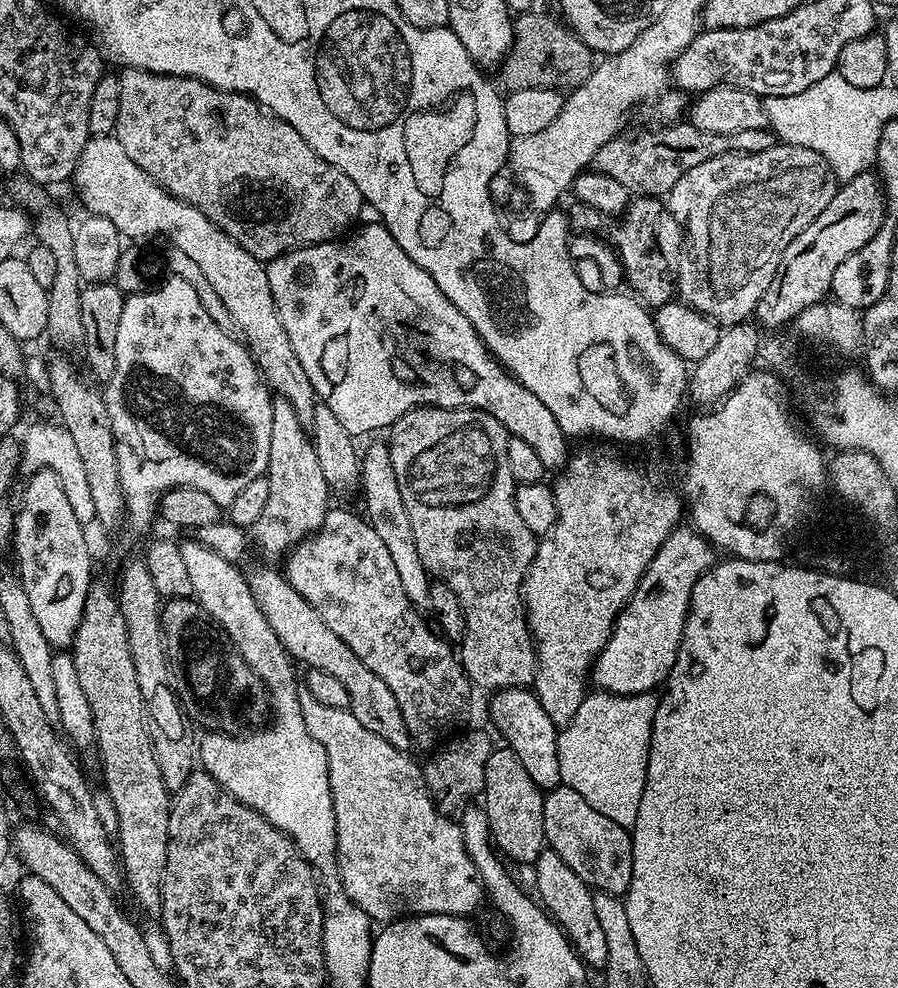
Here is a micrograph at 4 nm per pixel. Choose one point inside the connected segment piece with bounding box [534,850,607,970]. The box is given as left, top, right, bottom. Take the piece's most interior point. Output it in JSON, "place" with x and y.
{"place":[570,902]}

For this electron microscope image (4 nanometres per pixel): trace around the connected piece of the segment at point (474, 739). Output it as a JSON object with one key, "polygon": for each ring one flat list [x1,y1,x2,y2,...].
{"polygon":[[482,730,453,735,433,751,428,761,423,761,422,771,428,792,437,809,445,814,456,814,469,807,472,800,483,793,486,760,492,753,494,741]]}

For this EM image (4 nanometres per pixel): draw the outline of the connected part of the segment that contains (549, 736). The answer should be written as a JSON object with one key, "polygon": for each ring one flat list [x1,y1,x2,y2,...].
{"polygon":[[503,688,500,692,491,693,488,712,492,715,492,724,500,731,505,745,518,754,522,766,526,766,526,774,534,778,541,790,561,787,558,770,558,729,550,722,550,714,542,710,542,702,535,691,528,688]]}

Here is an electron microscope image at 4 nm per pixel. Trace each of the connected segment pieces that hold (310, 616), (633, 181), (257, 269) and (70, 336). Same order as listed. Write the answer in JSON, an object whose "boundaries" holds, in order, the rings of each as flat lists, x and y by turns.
{"boundaries":[[[259,567,251,574,255,576,256,584,260,584,259,609,265,615,266,622,270,622,270,630,278,634,289,656,295,661,301,660,308,668,334,674,334,678,346,686,346,694,350,694,352,699,350,711,354,718,358,718,358,722,362,722,362,726,366,726,366,730,378,734,378,738,386,738,390,746,411,749,413,742,406,730,406,718,402,718,402,710,398,710,398,698,394,698,390,686,386,686,386,682,382,682,382,678,378,678,378,674,374,674,374,670,370,670,370,666,366,666,366,662,358,658,358,654,354,654,354,650,350,650,350,646,346,646,346,642,342,642,342,638,338,638,338,634,334,634,326,622,322,622,322,614,318,614,318,610,314,610,314,606,310,606,310,602,290,586,287,577,279,569]],[[676,122,671,126,660,126,664,128,652,128,649,132,640,132,637,136,625,136,625,134,619,134,613,137,612,140,606,142,592,158,592,164,594,165,595,171,604,172,610,178,615,178,617,182,622,182,622,186,626,186,626,190,633,197,639,196,652,196,657,198,667,197,669,190,674,186,674,182,678,182,678,178,682,178,682,174,686,174,686,170,694,170,694,166,702,166,702,162,706,162,710,158,718,158,722,154,727,152,761,152,762,150,770,150,774,143,774,136,768,128,762,130,741,130,739,134,710,134,707,130,698,130,698,126,689,124,687,122]],[[116,135,94,136,87,142,80,155,80,161,76,167,74,185,80,191,80,200,85,204,87,211,94,216,101,216,114,222,121,237,128,236,165,236,172,243,171,247,177,252,186,254,198,262,202,270,202,275,210,286,214,286,215,291,222,297,226,310,230,310,230,315,234,322,238,322,240,327,239,335,243,343,251,354,260,373,264,375,268,382,268,387,275,390,281,397,290,402,294,412,305,426,311,425,314,418,314,410,318,403,318,397,314,386,310,386,310,377,306,375,306,369,302,367,302,362,298,362,298,354,294,354,294,345,286,334,286,329,282,326,282,318,278,318,278,306,274,306,274,294,270,294,270,278,268,269,254,254,242,250,234,238,230,238,202,210,190,206,185,200,179,200,176,196,166,191,162,186,158,186,148,175,134,162,130,162,130,154,122,150,122,142,118,142]],[[23,174,13,175,9,180,12,180,8,184,8,192,12,195,11,203,27,212,34,221,34,236,36,232,41,246,48,251,45,253,58,266,54,286,47,288,48,301,50,302,47,339,52,339,54,343,61,344,64,348,79,349,84,343,84,335,82,334,82,294,85,285,80,279,78,265,74,258,75,234,73,221,68,221,64,217,63,210,52,205,52,200,48,197,49,189,45,185,35,184,29,176]]]}

